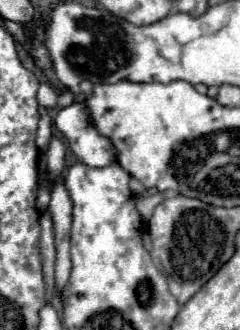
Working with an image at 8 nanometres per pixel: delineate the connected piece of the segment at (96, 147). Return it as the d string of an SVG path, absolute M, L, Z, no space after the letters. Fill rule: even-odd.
M72 103L62 107L54 117L54 125L70 141L72 153L86 165L108 167L116 161L116 151L112 143L102 137L84 103Z

